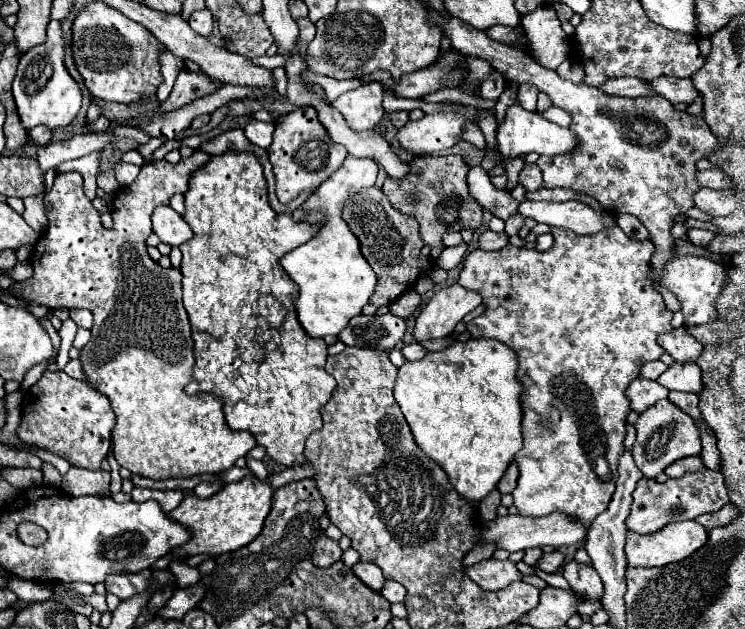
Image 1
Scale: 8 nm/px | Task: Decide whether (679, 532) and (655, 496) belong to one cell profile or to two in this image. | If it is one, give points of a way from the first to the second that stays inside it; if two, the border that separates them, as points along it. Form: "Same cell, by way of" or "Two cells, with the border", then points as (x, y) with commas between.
Two cells, with the border (628, 530), (640, 534), (649, 534), (660, 531), (665, 525), (671, 523), (695, 520)

